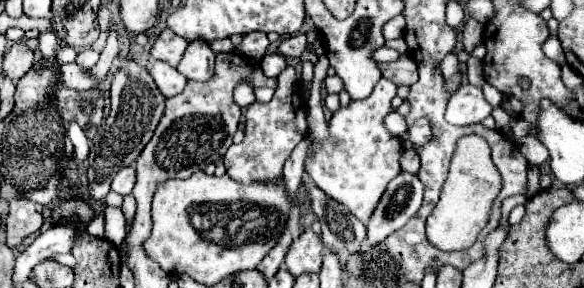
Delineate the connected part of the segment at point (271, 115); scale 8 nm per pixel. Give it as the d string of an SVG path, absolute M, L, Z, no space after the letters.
M292 65L278 75L278 87L268 103L252 103L246 111L246 135L240 145L232 145L224 155L224 167L230 177L242 183L274 181L282 175L282 165L292 149L308 135L306 101L298 89L298 77Z

